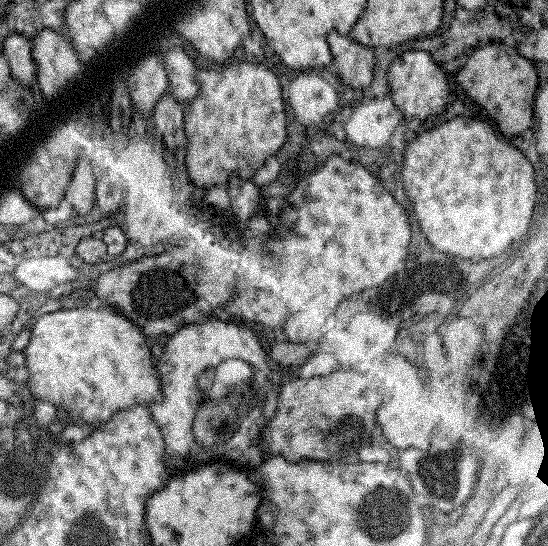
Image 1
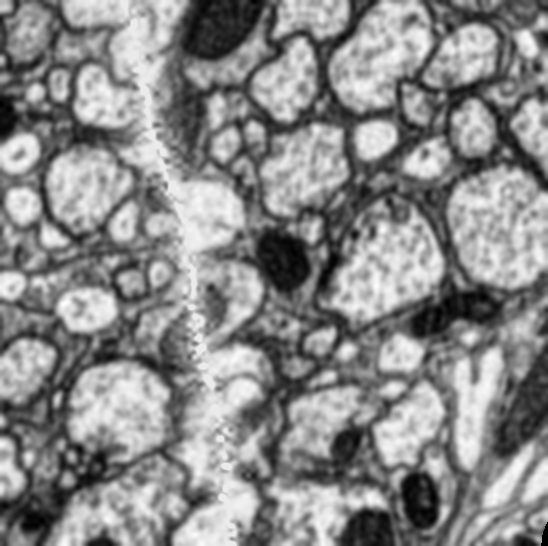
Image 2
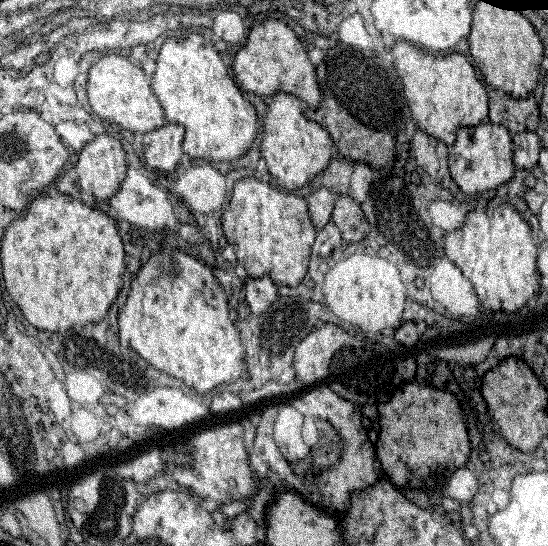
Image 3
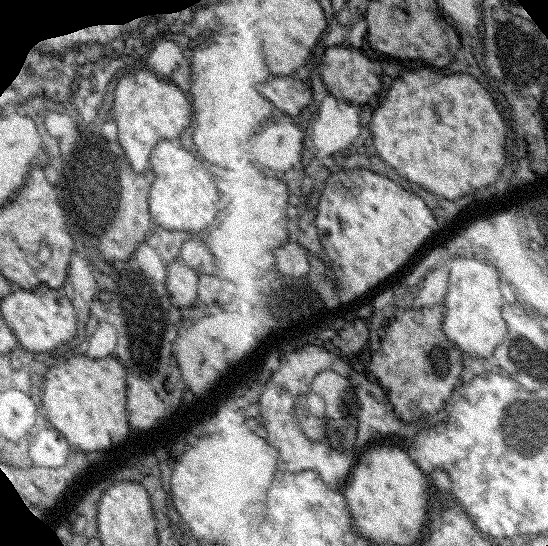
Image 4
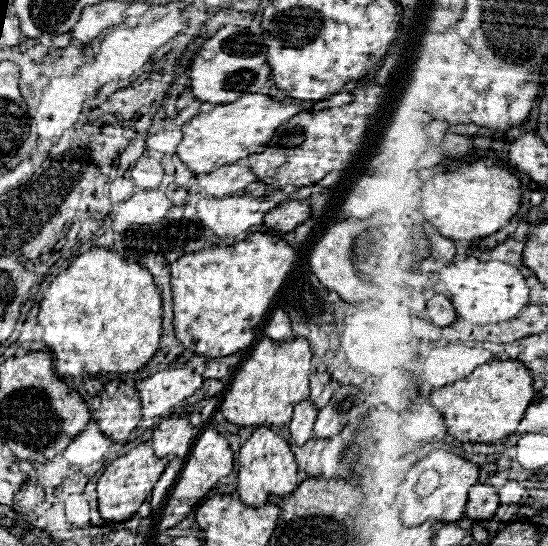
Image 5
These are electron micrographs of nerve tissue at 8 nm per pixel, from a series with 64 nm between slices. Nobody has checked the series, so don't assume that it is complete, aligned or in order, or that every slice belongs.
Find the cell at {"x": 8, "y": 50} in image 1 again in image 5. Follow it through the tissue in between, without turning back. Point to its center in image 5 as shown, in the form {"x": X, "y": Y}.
{"x": 482, "y": 504}

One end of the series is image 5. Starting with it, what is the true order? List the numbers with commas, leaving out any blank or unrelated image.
5, 3, 4, 2, 1

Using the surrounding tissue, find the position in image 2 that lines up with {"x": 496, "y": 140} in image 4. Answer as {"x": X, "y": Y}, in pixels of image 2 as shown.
{"x": 539, "y": 268}

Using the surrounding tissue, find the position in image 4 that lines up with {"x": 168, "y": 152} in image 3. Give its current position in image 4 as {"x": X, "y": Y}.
{"x": 287, "y": 102}

